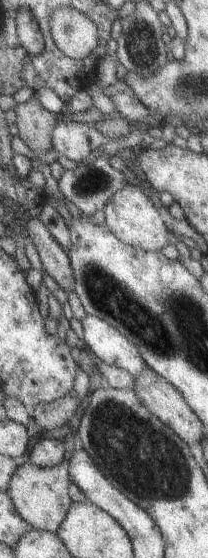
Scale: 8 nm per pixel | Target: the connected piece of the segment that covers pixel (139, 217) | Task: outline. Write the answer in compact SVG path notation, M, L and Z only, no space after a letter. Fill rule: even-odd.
M123 185L109 199L104 212L105 225L122 243L144 251L161 251L165 245L168 245L170 232L167 225L163 222L157 207L139 186Z

